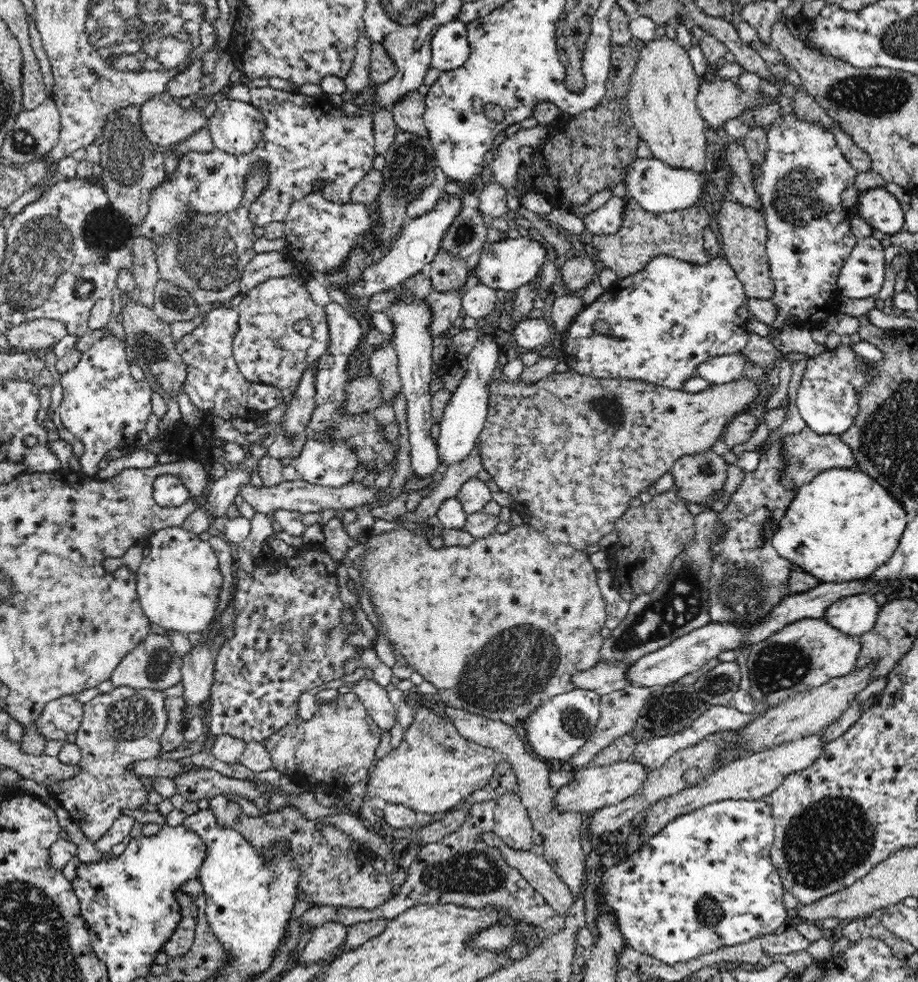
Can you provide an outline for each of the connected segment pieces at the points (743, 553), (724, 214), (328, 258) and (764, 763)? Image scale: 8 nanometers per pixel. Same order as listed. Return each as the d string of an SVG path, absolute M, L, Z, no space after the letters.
M778 443L759 458L754 471L745 474L728 506L717 514L727 526L727 535L711 548L715 557L711 566L709 604L714 622L756 623L764 619L782 598L790 595L786 582L795 567L776 552L771 541L795 494L784 489L778 481L778 470L784 470L782 462L784 455L780 455Z
M731 200L723 204L718 216L718 226L722 236L721 254L743 284L747 298L771 300L775 284L770 277L770 262L767 255L768 229L763 213Z
M316 192L289 207L285 216L284 232L289 242L290 258L310 263L320 273L332 273L339 270L348 258L348 250L362 242L366 232L376 218L374 204L336 203L329 202L323 194Z
M812 735L730 761L716 769L712 774L707 775L698 784L685 788L672 796L661 798L658 802L644 808L631 822L631 830L637 833L637 830L640 829L640 841L646 842L648 838L662 830L668 822L672 822L681 814L688 814L713 802L730 799L758 800L758 798L776 790L780 786L780 782L784 780L784 776L788 776L790 772L798 772L798 770L812 766L812 762L820 757L824 746L824 739L820 735Z

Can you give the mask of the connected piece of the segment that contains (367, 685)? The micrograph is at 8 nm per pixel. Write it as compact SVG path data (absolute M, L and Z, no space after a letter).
M367 678L346 689L350 689L360 699L372 720L382 730L382 734L384 732L390 734L391 729L398 724L396 718L398 709L392 705L388 691Z

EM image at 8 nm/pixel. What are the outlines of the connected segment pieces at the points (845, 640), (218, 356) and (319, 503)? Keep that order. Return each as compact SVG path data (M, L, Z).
M806 618L794 622L748 649L746 666L750 671L750 683L752 685L749 691L758 703L769 703L770 706L779 705L793 694L823 686L832 678L848 676L855 670L855 662L858 660L860 652L862 652L862 642L859 638L850 637L840 632L840 630L832 627L825 618Z
M220 307L211 310L205 316L206 320L186 334L176 345L178 354L187 364L187 377L183 388L192 404L205 414L207 422L213 416L228 420L249 420L277 408L284 398L280 389L250 382L238 370L232 354L232 342L237 330L237 310Z
M282 481L280 484L268 486L256 486L251 482L246 482L238 488L238 494L242 496L244 502L249 504L254 512L260 512L264 515L272 515L277 510L291 510L308 514L308 512L321 512L324 508L334 508L346 511L350 508L354 510L357 506L362 506L366 502L374 502L382 491L375 490L374 487L365 488L361 483L348 483L340 488L325 487L308 483L306 481Z

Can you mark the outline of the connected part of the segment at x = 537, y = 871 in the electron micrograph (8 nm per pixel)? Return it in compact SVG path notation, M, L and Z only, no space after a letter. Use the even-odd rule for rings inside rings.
M494 832L484 833L483 839L490 846L499 848L509 865L517 868L523 877L542 895L556 914L566 916L572 908L574 896L568 885L560 880L542 853L514 850L500 840Z

